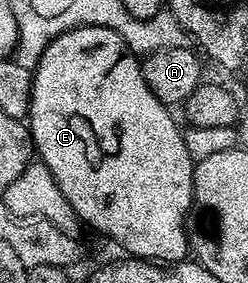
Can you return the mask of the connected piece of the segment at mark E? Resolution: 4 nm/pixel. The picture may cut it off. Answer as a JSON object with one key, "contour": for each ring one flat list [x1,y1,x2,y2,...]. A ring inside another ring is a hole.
{"contour":[[78,26,73,28,69,32,65,32,61,36,57,36,52,42,45,48,45,52,41,56,38,66,33,71,33,77,31,80,31,110,29,113,29,129,31,131,31,140,35,143,35,154,38,161,43,162,49,168,49,172,52,173,52,178,56,182,57,187,61,188,61,192,65,194,65,199,69,200,72,204,73,210,76,216,79,218,80,223,84,227,92,226,99,234,104,234,107,238,112,238,117,245,123,249,128,255,141,258,144,260,150,260,156,264,174,264,176,262,182,262,188,257,189,254,189,234,185,229,185,219,188,217,191,208,191,197,193,196,193,180,191,179,195,174,195,162,189,156,189,148,185,148,185,140,183,139,183,130,181,126,175,123,175,118,172,111,161,100,157,100,157,96,149,88,149,84,145,84,145,76,143,75,143,68,140,59,129,49,125,44,125,40,117,32,113,32,107,26]]}

